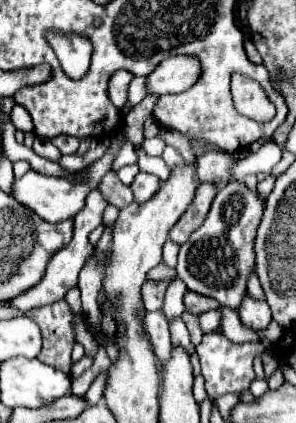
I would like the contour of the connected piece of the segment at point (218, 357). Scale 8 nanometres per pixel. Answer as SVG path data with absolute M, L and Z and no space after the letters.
M216 332L204 334L200 346L196 348L196 354L198 354L200 364L202 364L202 376L206 380L208 396L212 400L216 400L218 396L228 394L228 392L244 392L244 390L248 390L250 382L256 378L254 368L252 368L254 356L264 352L265 348L261 342L234 344L222 334L216 334Z

